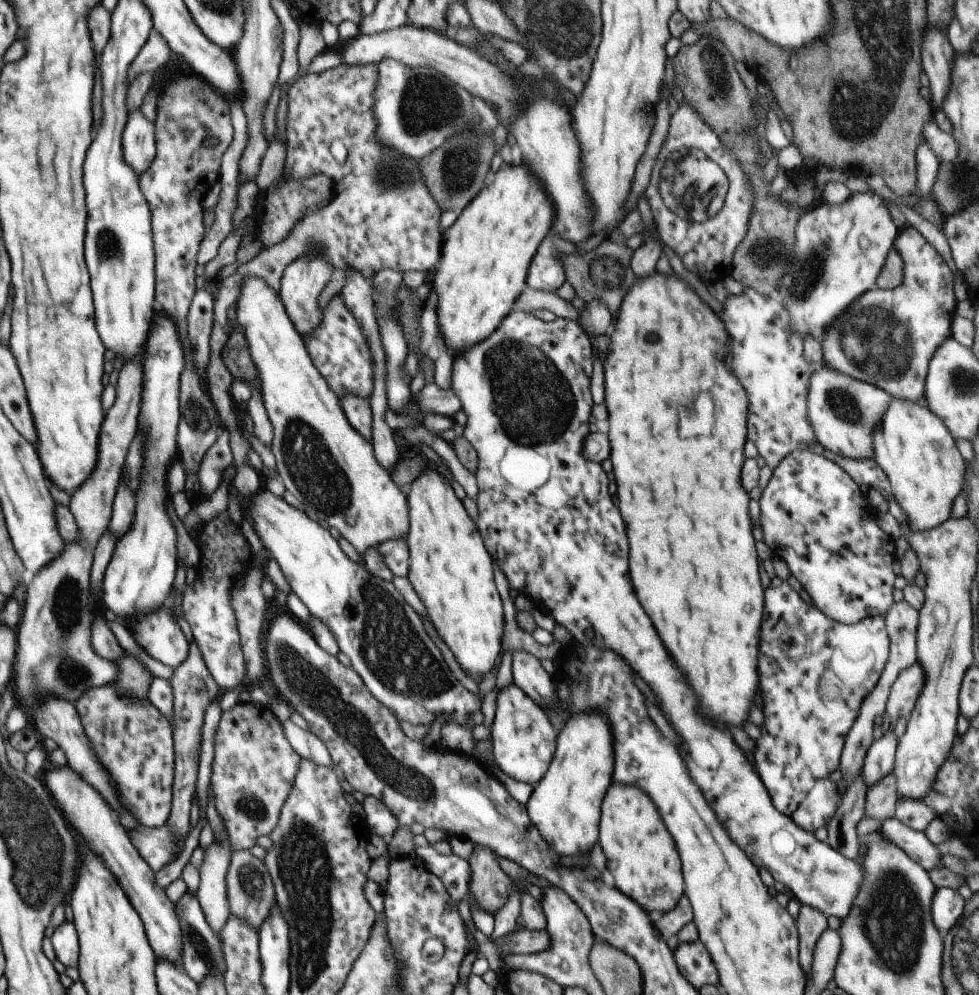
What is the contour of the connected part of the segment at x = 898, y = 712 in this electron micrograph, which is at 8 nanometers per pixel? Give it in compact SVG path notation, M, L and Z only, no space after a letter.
M916 662L902 671L892 685L885 712L891 720L908 719L925 683L925 669Z

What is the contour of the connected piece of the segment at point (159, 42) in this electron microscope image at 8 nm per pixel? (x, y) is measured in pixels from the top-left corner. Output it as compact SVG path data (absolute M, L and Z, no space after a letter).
M153 30L147 43L130 64L127 82L131 83L142 73L154 74L154 72L160 71L170 61L170 52L171 50L163 37L159 35L158 31Z

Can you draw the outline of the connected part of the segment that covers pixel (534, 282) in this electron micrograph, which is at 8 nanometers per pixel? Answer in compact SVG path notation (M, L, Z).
M534 256L526 277L527 287L537 291L554 293L560 286L566 284L563 264L557 258Z

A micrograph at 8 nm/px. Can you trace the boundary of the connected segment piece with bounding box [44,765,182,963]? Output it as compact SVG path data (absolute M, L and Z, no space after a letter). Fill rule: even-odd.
M68 766L51 767L46 770L46 786L64 810L66 818L72 822L72 826L80 832L84 842L94 848L94 852L108 864L110 872L116 874L116 880L120 888L126 892L130 904L134 904L136 912L140 914L144 922L145 933L150 942L150 946L158 959L168 959L169 961L181 962L182 933L175 904L166 897L164 889L156 886L154 872L148 868L148 864L138 856L136 848L132 846L126 830L118 822L118 814L112 810L112 806L102 800L102 796L88 784L84 782L77 772L70 770Z

